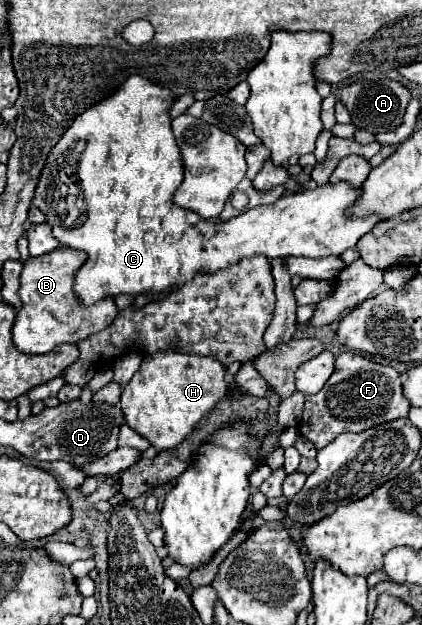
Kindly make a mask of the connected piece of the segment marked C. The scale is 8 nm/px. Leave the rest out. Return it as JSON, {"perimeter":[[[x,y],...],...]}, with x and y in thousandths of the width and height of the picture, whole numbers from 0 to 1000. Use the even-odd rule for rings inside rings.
{"perimeter":[[[310,120],[263,155],[216,168],[201,181],[192,181],[116,245],[83,302],[78,328],[107,341],[111,357],[126,363],[126,376],[145,392],[206,405],[206,418],[178,437],[173,450],[178,475],[197,491],[291,469],[310,475],[386,475],[448,453],[467,437],[509,437],[519,430],[538,430],[566,421],[576,411],[628,408],[637,414],[656,414],[685,408],[803,408],[836,395],[851,379],[874,373],[898,357],[889,344],[860,350],[818,350],[818,338],[827,328],[836,328],[851,306],[822,293],[775,293],[718,309],[675,312],[642,328],[600,331],[547,350],[491,354],[491,373],[476,373],[467,366],[476,347],[462,338],[438,338],[410,325],[410,309],[434,290],[434,258],[405,210],[405,190],[396,184],[410,158],[415,155],[400,142],[367,136],[344,123]],[[178,222],[197,222],[197,229],[206,229],[206,235],[197,235],[197,248],[187,248],[187,274],[178,274],[178,286],[168,286],[168,293],[130,293],[130,254],[140,254],[140,248],[149,248],[149,242],[159,242]]]}

